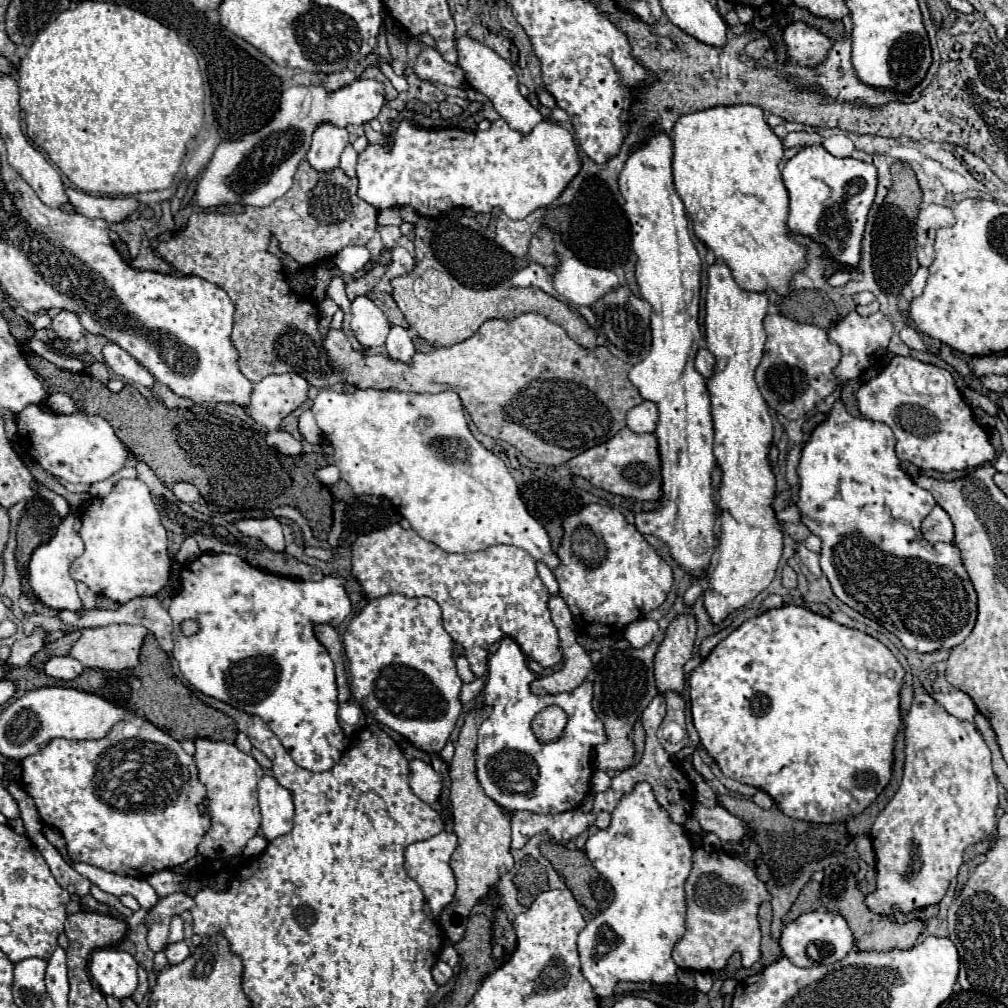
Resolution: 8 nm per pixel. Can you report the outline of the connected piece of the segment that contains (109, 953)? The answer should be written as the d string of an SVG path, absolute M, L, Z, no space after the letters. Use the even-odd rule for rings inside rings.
M103 948L95 950L91 958L91 976L99 984L105 996L117 1000L129 998L137 988L137 968L139 964L127 952Z

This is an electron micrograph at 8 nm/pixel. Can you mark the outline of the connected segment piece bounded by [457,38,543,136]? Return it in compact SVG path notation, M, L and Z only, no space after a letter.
M459 38L459 40L457 40L457 52L459 52L459 66L461 66L463 72L465 72L467 84L469 84L473 90L485 94L485 96L493 102L493 106L495 106L495 110L499 112L499 116L501 116L503 120L507 120L507 124L509 124L513 130L519 130L521 134L527 136L527 134L543 120L541 112L539 112L537 108L533 108L533 106L527 102L527 98L521 96L521 92L519 92L519 88L517 88L517 86L519 86L517 74L515 74L513 66L511 66L509 62L505 62L497 52L493 52L493 50L487 48L485 44L479 44L479 42L473 40L473 38Z

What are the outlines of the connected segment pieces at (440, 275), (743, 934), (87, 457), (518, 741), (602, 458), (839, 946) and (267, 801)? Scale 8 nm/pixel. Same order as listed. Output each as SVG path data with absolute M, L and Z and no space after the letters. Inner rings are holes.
M420 217L415 226L415 250L416 265L413 272L399 276L391 282L393 286L393 298L401 312L407 318L407 324L419 332L423 340L427 340L431 346L453 346L457 342L463 342L471 338L477 328L491 320L491 318L503 318L511 320L525 312L537 312L549 318L551 322L559 324L571 340L575 340L583 348L595 348L595 330L587 324L587 320L569 308L565 302L541 292L539 288L487 288L487 290L473 290L461 286L451 276L435 257L431 249L431 236L437 221L431 218ZM589 330L589 332L587 332Z
M695 848L693 852L693 872L685 884L687 892L687 934L681 938L673 950L673 960L685 970L713 972L721 970L729 956L739 950L743 958L743 968L753 966L761 958L761 930L757 922L757 908L761 902L769 900L765 884L755 876L755 872L741 860L727 856L721 850L705 852Z
M27 406L17 414L17 432L29 442L29 454L55 478L67 482L93 484L119 472L127 460L125 444L115 436L111 424L101 416L55 414L41 406Z
M503 638L499 650L489 658L489 672L485 680L485 702L493 706L491 716L479 726L477 738L477 778L485 794L493 798L505 810L527 810L533 814L557 814L579 808L585 792L589 790L593 764L591 752L597 744L605 742L603 722L591 708L593 684L585 680L571 692L555 696L535 696L529 684L535 674L527 666L527 658L521 648L511 640ZM547 706L559 706L565 710L569 722L563 728L563 736L555 742L539 742L531 730L535 714ZM505 792L523 796L505 796Z
M629 428L617 432L609 442L593 446L567 462L571 474L589 480L611 494L637 500L657 500L661 496L661 460L655 434L635 434Z
M819 908L815 912L801 914L797 920L789 922L781 932L779 946L781 946L781 954L789 958L795 966L811 968L821 964L833 964L845 958L853 948L853 936L841 914L833 914L833 912L827 912L825 908Z
M263 776L259 782L259 808L265 838L283 836L293 828L293 794L273 776Z

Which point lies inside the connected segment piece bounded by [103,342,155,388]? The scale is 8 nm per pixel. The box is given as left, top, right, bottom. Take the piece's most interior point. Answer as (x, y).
(122, 363)

